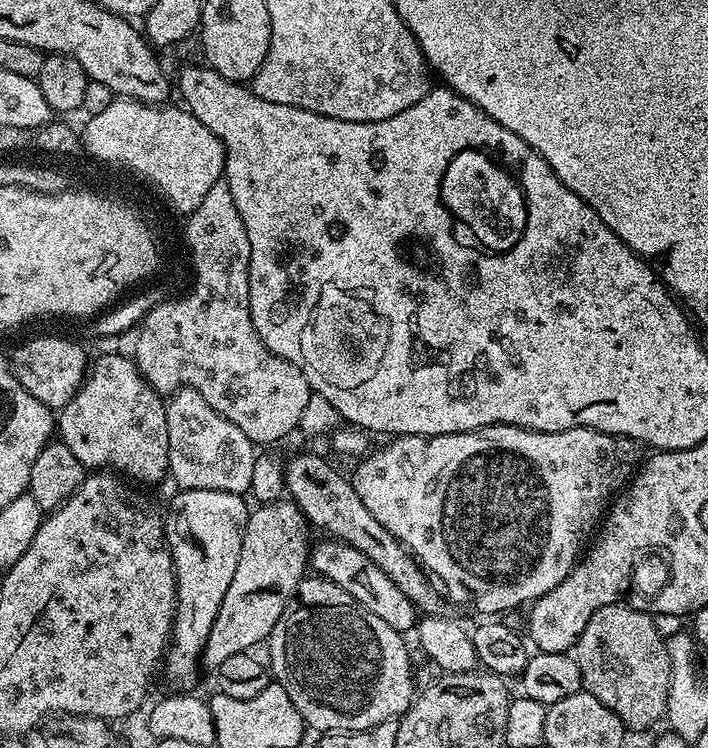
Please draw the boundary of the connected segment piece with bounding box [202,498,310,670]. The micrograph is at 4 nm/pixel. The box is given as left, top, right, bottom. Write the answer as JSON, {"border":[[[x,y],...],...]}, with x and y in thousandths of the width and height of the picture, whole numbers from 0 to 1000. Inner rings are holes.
{"border":[[[407,666],[369,672],[352,683],[336,762],[331,762],[331,778],[325,778],[325,789],[319,789],[319,799],[314,799],[308,826],[302,826],[298,850],[288,866],[290,894],[311,894],[319,880],[360,868],[360,861],[371,856],[374,860],[388,845],[438,754],[435,709],[438,699],[428,682]]]}

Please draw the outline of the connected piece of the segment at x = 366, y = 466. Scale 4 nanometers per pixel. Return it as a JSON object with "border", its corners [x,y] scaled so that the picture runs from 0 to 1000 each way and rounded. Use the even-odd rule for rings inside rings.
{"border":[[[695,567],[689,572],[677,572],[668,578],[643,578],[623,583],[562,583],[542,592],[548,594],[540,595],[538,599],[527,598],[504,619],[510,620],[503,626],[500,646],[511,672],[620,777],[631,801],[634,797],[644,807],[668,807],[678,818],[712,818],[716,813],[732,811],[733,807],[750,809],[751,803],[771,795],[777,789],[782,789],[782,783],[795,778],[808,766],[808,758],[816,753],[816,745],[826,737],[828,729],[838,721],[867,664],[893,640],[907,619],[907,599],[897,588],[888,583],[863,583],[838,572],[753,578],[743,572],[727,572],[723,567]]]}

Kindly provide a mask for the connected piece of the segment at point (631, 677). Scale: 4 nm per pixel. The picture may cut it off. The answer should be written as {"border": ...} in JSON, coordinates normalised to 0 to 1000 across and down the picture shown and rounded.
{"border":[[[887,807],[850,810],[828,832],[811,876],[819,892],[823,924],[839,928],[850,944],[867,949],[883,975],[904,979],[939,961],[946,928],[946,874],[919,822]]]}

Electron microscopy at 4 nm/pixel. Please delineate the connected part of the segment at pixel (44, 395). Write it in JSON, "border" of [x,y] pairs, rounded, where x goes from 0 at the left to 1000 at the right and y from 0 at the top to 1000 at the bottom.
{"border":[[[51,449],[40,455],[23,472],[16,472],[14,485],[18,500],[38,524],[75,548],[95,543],[127,496],[127,476],[119,472],[117,463],[90,449]]]}

